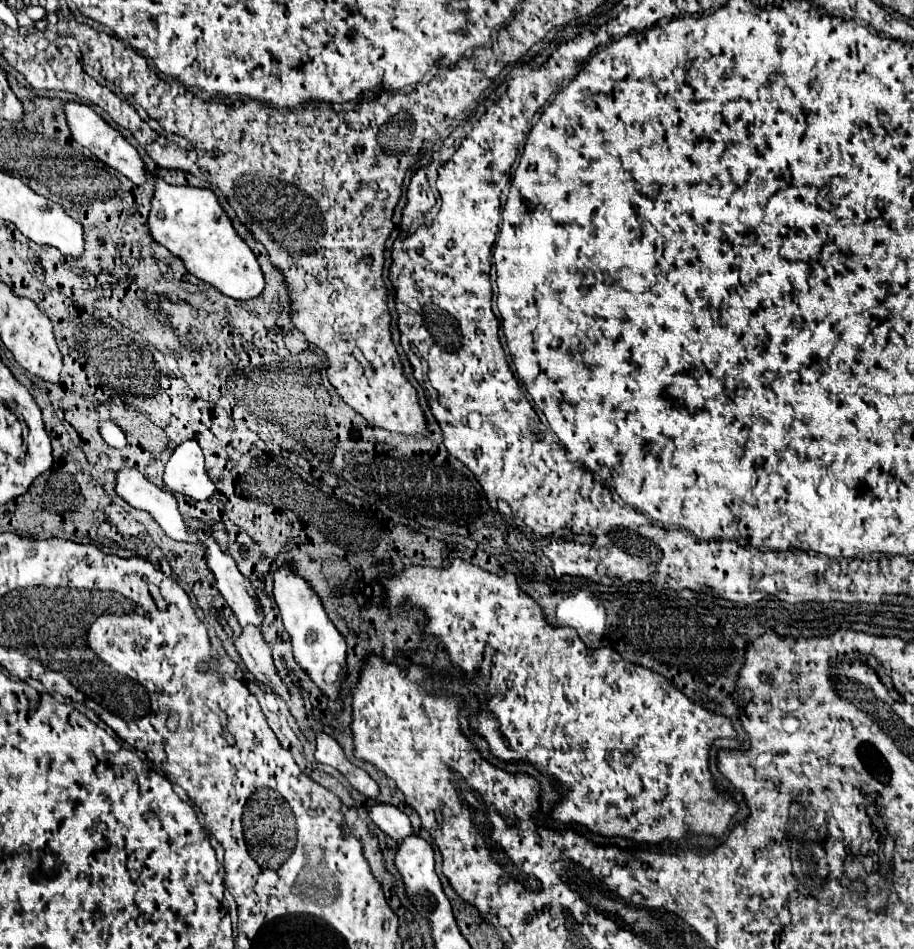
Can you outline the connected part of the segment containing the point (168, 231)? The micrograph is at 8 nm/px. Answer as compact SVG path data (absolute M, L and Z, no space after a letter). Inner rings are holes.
M157 180L149 212L149 230L161 246L185 262L193 276L215 286L225 296L235 300L249 300L263 292L265 278L255 254L237 234L233 222L211 190L171 186L163 180Z

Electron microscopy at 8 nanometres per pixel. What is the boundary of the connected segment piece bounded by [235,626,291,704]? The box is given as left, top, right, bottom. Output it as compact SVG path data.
M255 626L243 628L241 636L235 640L235 646L237 646L237 652L241 654L247 670L249 670L261 684L265 684L265 686L269 686L271 690L275 690L285 704L289 704L291 694L289 694L287 686L283 684L281 676L277 674L277 668L275 668L273 658L271 658L271 648L269 648L267 642L263 640L261 632L259 632Z

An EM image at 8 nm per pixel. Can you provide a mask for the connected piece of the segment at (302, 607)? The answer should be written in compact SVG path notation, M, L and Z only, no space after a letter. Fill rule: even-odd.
M285 560L285 564L275 570L273 580L275 580L275 588L273 588L275 602L281 610L285 630L291 634L295 660L329 698L337 698L339 682L345 678L345 672L343 672L345 670L345 640L341 638L333 622L327 618L321 598L317 598L317 592L311 588L311 584L303 580L293 560ZM331 664L337 664L339 672L329 676L327 670Z

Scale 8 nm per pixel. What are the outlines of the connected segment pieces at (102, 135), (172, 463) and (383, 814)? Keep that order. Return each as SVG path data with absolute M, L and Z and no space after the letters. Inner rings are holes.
M65 104L65 114L67 114L69 128L71 128L71 136L79 144L89 148L99 160L103 160L107 166L111 166L113 170L127 176L137 186L143 186L147 182L147 166L145 166L143 158L139 156L139 152L113 126L109 126L93 108L89 108L85 104Z
M193 440L183 442L173 450L163 480L171 492L181 492L195 500L207 500L215 492L215 484L205 472L203 452Z
M377 804L377 806L373 806L369 810L369 816L395 842L401 842L409 834L413 834L413 828L411 828L411 822L409 822L407 814L401 812L399 808L395 808L395 806L391 806L391 804Z

